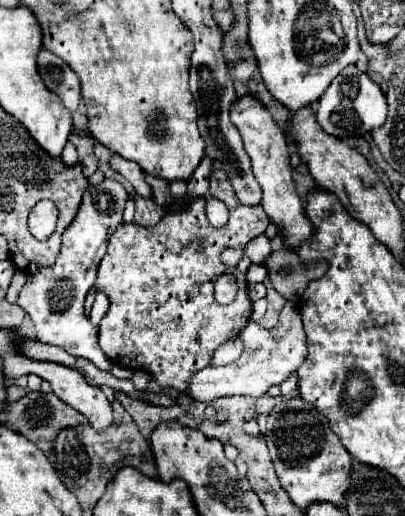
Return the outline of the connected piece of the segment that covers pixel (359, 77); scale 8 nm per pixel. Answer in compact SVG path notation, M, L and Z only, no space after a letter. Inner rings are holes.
M346 67L326 89L326 93L320 97L316 107L316 119L320 121L320 127L338 139L348 137L364 137L372 129L384 125L386 121L386 97L382 89L362 71L356 67Z

